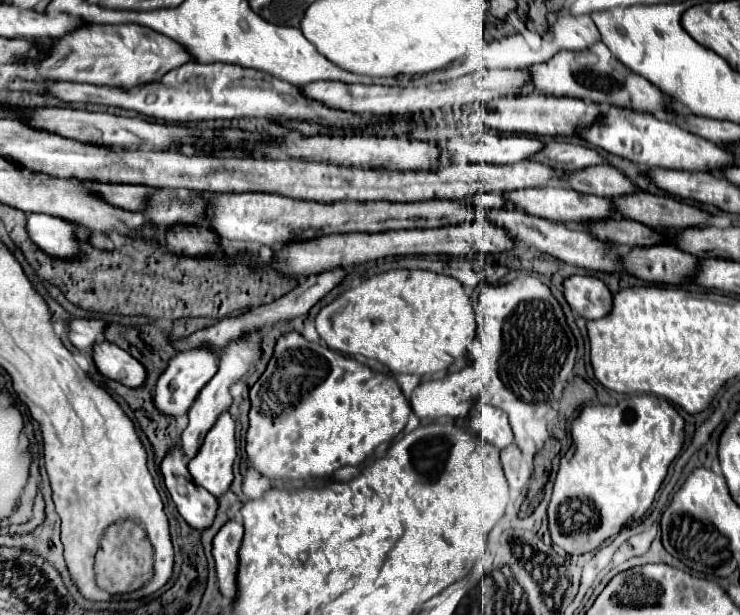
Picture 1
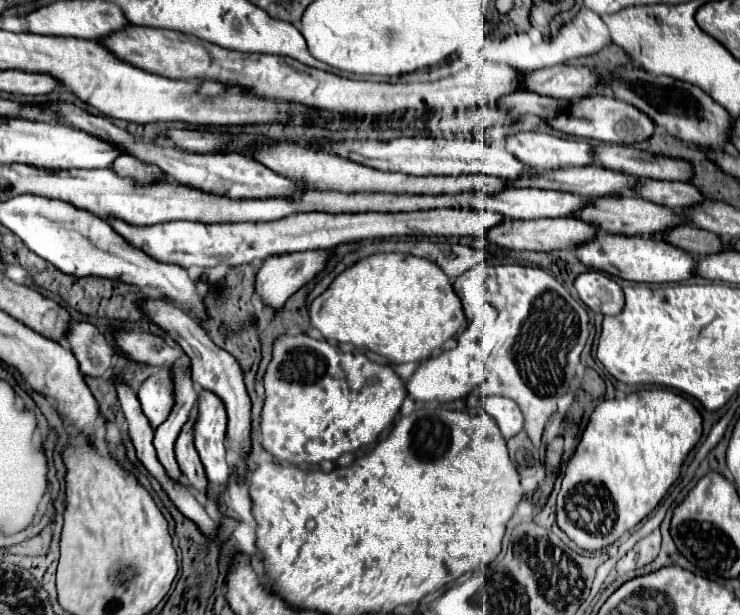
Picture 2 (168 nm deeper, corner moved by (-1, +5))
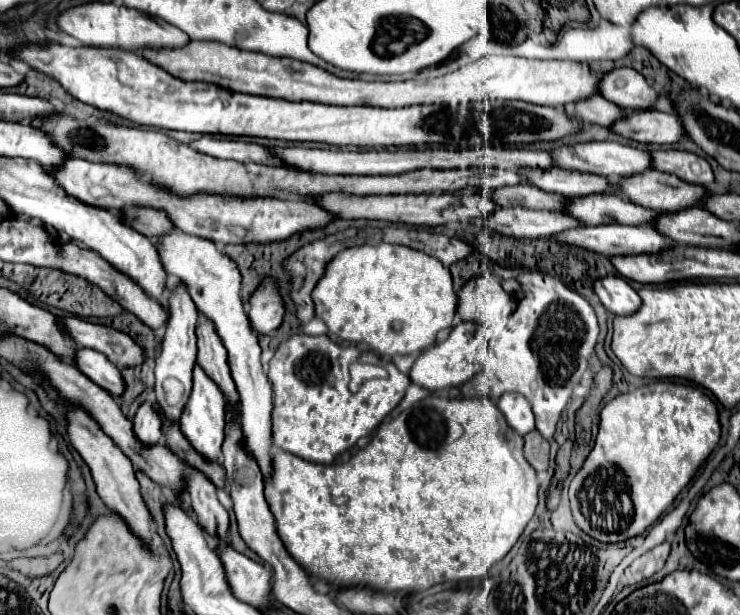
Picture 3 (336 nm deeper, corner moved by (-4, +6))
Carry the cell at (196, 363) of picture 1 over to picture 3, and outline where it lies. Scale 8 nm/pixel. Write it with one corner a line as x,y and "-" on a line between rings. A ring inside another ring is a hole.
146,401
138,409
132,423
134,423
134,435
144,447
156,445
160,441
162,433
158,433
158,417
154,417
154,413
150,413
150,401

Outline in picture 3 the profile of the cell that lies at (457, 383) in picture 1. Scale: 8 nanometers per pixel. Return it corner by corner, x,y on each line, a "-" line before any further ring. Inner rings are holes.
466,321
456,325
444,341
438,341
436,345
428,347
426,351
422,351
416,357
416,361
410,369
412,383
416,383
424,389
430,389
430,391
458,387
458,385
466,383
470,377
474,377
476,373
482,371
482,367
488,361
488,339
491,337
488,325
474,325
474,323
466,323

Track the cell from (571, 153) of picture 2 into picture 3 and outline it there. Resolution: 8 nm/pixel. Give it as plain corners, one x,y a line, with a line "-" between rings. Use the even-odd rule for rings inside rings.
578,143
574,147
562,147
550,153
554,161
558,161
558,167
578,169
586,173
602,173
604,177
614,177
614,181
644,173
646,169
652,169
652,155
650,151
634,149
620,143

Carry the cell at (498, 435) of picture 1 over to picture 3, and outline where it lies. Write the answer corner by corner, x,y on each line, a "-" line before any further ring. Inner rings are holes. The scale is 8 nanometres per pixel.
504,393
498,401
498,407
500,411
506,415
508,423
520,433
520,435
526,435
530,431
536,429
536,423
534,423
534,413
530,409
530,403
524,395
520,393

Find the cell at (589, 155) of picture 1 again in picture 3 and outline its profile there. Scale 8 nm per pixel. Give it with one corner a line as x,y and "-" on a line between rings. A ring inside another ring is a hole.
676,149
654,151
654,165
658,165
658,171
674,173
676,177
682,177
684,181
690,181
694,185
714,185
714,173
710,163
694,153

